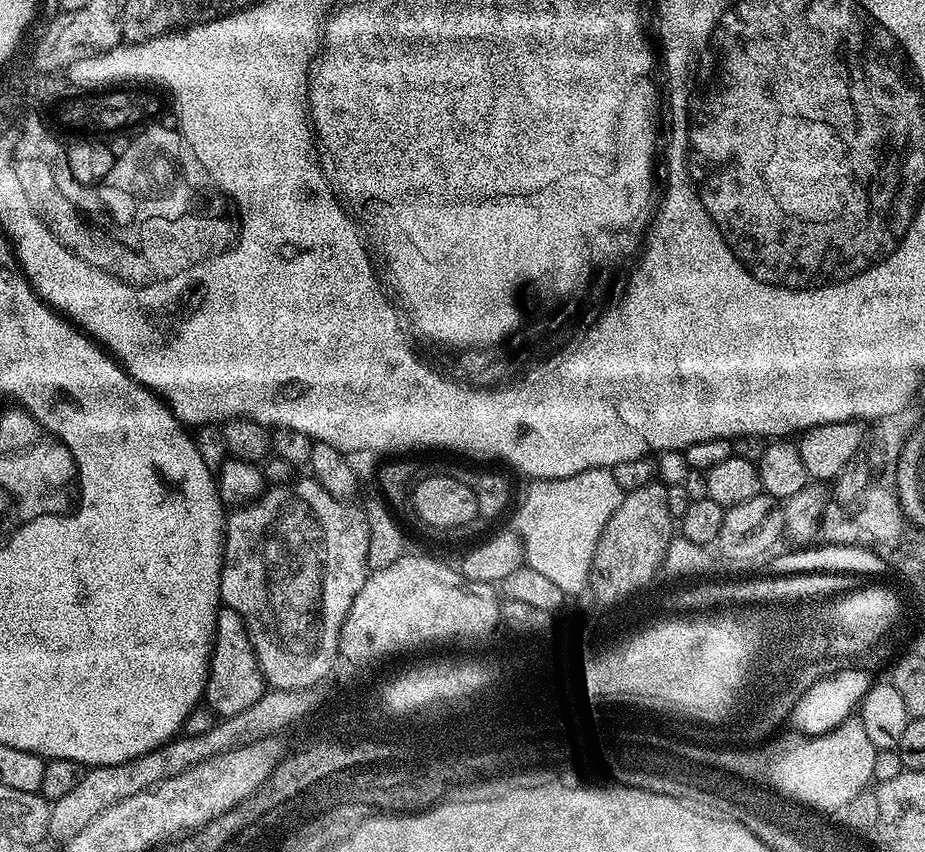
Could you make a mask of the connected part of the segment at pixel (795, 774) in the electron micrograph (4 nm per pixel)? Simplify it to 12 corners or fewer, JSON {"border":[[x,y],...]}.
{"border":[[859,718],[789,747],[786,791],[844,803],[869,787],[878,750]]}

